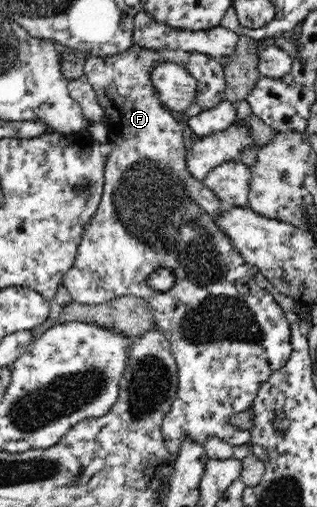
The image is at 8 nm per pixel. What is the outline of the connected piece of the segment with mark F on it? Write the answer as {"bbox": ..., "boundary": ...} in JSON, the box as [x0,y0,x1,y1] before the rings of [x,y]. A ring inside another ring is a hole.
{"bbox":[61,45,292,455],"boundary":[[[132,45],[128,50],[123,51],[123,53],[105,57],[91,56],[86,60],[83,69],[84,75],[87,77],[95,92],[97,92],[99,103],[105,108],[105,112],[109,114],[109,121],[106,122],[106,125],[109,126],[107,146],[105,149],[107,161],[105,161],[103,195],[101,203],[99,204],[99,209],[95,211],[95,215],[93,215],[89,220],[89,223],[87,223],[85,232],[81,238],[77,256],[75,256],[74,265],[67,273],[65,273],[61,284],[71,293],[72,302],[79,304],[101,305],[116,298],[133,296],[134,298],[145,300],[147,306],[151,308],[156,327],[169,340],[172,356],[175,358],[179,375],[175,401],[173,401],[170,410],[163,418],[161,426],[166,450],[171,455],[178,453],[180,445],[182,444],[182,439],[185,436],[189,436],[191,440],[195,440],[195,442],[201,445],[211,436],[217,436],[219,439],[223,439],[233,446],[249,444],[250,432],[229,424],[229,419],[236,413],[249,410],[261,384],[264,384],[265,381],[271,377],[271,373],[281,370],[283,365],[287,363],[287,360],[292,353],[291,326],[286,318],[287,313],[276,303],[276,300],[274,299],[275,289],[273,284],[269,283],[269,280],[265,279],[265,299],[263,299],[263,295],[259,295],[259,297],[253,297],[253,295],[251,295],[251,271],[258,272],[258,270],[251,265],[248,265],[247,262],[243,260],[243,256],[241,256],[241,253],[233,246],[231,239],[227,238],[227,236],[225,236],[217,227],[214,218],[204,209],[201,209],[196,202],[186,194],[186,189],[184,189],[184,177],[189,176],[190,171],[186,166],[187,150],[185,150],[183,128],[180,121],[173,118],[171,112],[165,110],[165,107],[163,106],[164,103],[158,98],[158,93],[155,91],[150,78],[151,70],[155,69],[159,63],[169,60],[163,58],[163,55],[161,55],[159,50],[147,49],[137,45]],[[161,267],[171,269],[176,276],[175,285],[173,285],[169,291],[165,291],[166,293],[151,289],[147,283],[149,275],[151,275],[155,269],[161,269]]]}

